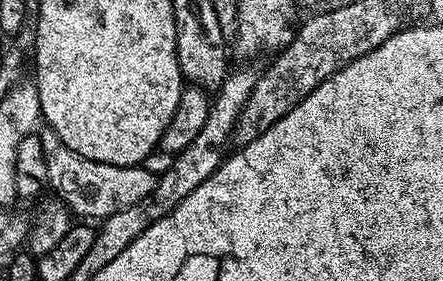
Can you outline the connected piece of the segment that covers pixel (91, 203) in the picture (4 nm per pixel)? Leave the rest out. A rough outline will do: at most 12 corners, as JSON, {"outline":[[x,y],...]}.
{"outline":[[48,126],[49,188],[100,222],[155,190],[148,167],[83,158]]}

